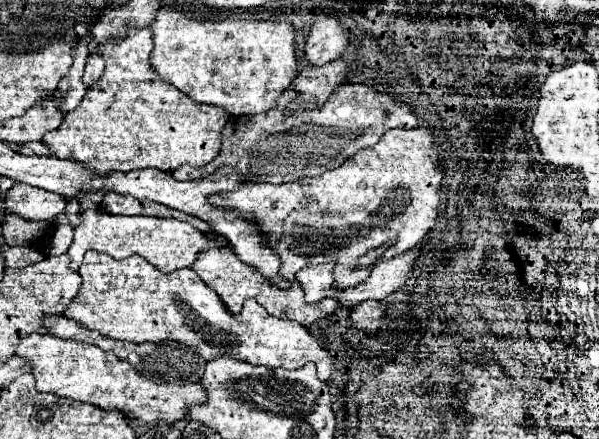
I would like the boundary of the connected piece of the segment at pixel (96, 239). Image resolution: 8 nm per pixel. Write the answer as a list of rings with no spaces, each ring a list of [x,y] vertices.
[[[100,207],[86,209],[82,213],[80,225],[74,229],[74,241],[68,249],[70,267],[78,271],[84,253],[88,249],[96,249],[110,257],[130,257],[140,255],[148,259],[152,265],[160,267],[160,271],[170,273],[182,267],[190,267],[196,259],[196,253],[202,249],[210,249],[220,245],[220,241],[208,239],[204,233],[194,229],[190,223],[182,223],[178,219],[160,219],[160,217],[124,217],[124,215],[110,215]]]

